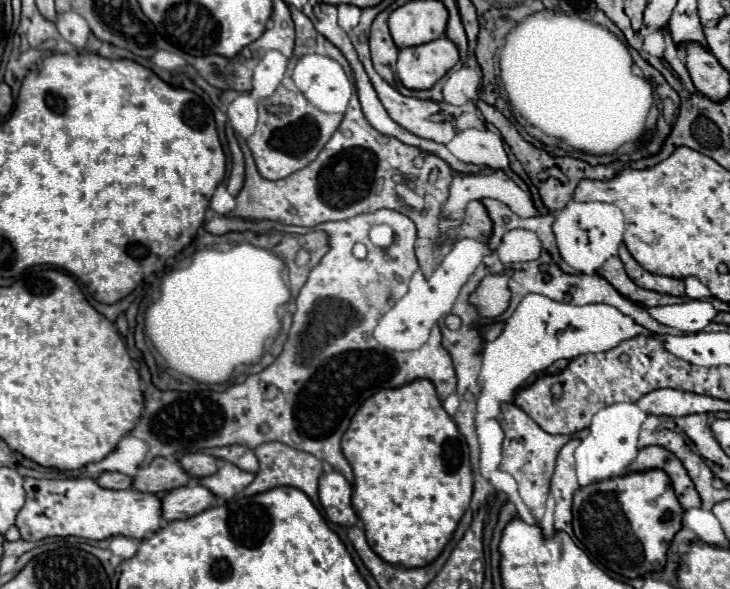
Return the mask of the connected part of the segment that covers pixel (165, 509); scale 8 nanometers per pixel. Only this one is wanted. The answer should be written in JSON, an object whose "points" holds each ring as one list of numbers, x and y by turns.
{"points":[[188,484,172,490,162,500,162,516,164,520,186,520,194,514,204,512,214,504,216,496,202,484]]}

